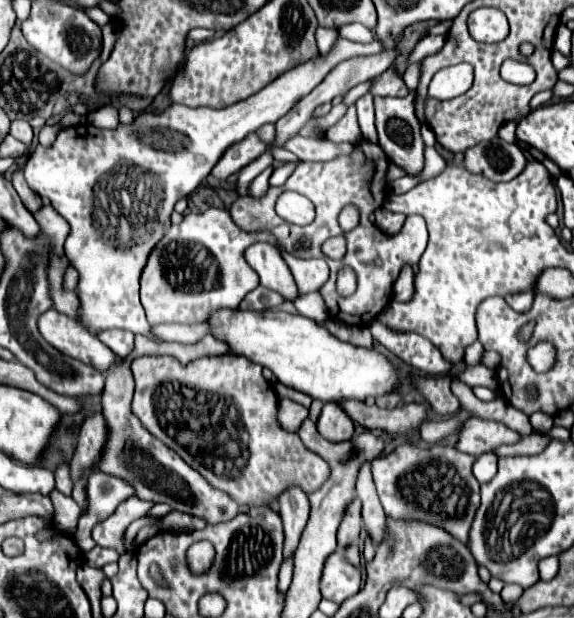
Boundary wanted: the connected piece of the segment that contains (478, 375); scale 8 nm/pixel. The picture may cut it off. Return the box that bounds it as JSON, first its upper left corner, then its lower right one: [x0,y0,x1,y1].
[457,365,497,389]

